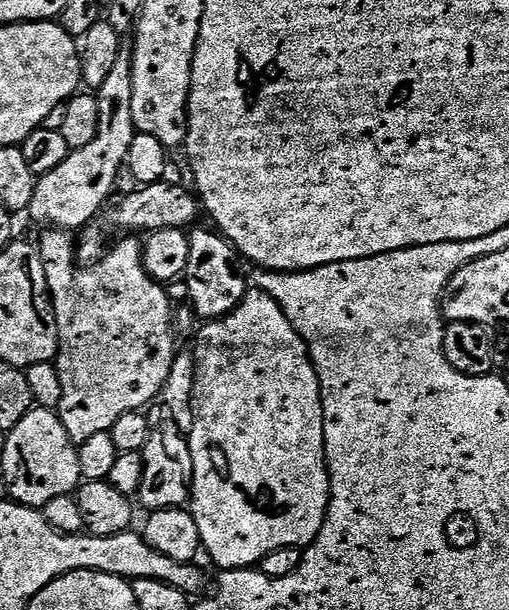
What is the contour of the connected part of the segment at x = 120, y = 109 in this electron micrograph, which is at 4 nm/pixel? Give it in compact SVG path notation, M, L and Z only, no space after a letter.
M119 52L116 67L112 75L104 79L102 88L96 96L100 107L98 134L88 147L71 151L68 159L56 171L38 178L38 186L32 195L28 217L39 221L42 227L53 227L75 231L86 225L102 209L102 204L110 197L114 189L114 180L118 172L123 171L127 157L136 134L132 117L132 71L130 70L131 54Z

